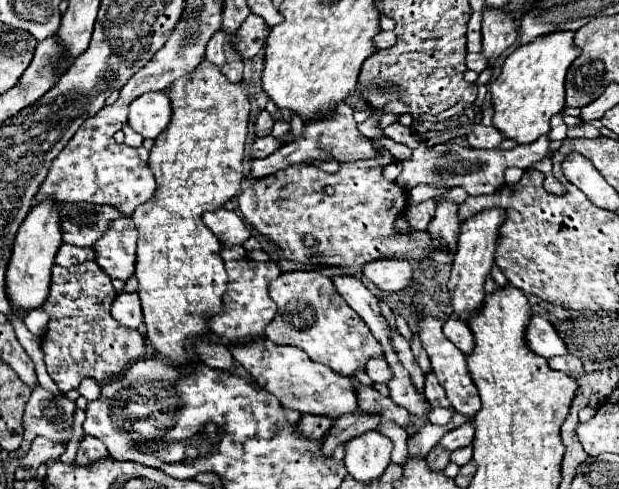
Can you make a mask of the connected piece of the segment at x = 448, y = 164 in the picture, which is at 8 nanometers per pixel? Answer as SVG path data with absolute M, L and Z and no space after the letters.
M540 136L536 142L528 146L514 146L510 150L472 150L456 144L440 144L428 148L420 144L414 150L412 158L402 162L404 170L396 182L408 190L418 184L434 184L434 186L462 186L470 196L492 194L502 186L502 174L506 168L518 166L526 170L532 166L532 162L540 162L546 156L552 156L548 136Z

